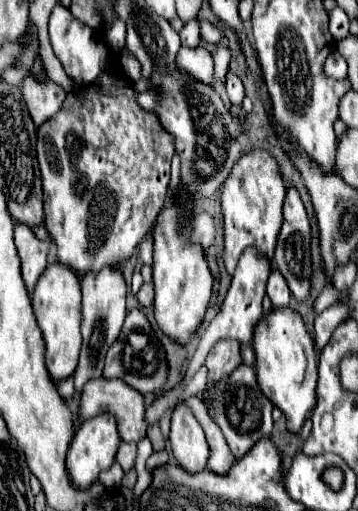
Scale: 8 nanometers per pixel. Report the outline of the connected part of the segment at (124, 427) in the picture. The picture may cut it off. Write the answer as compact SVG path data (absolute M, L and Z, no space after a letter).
M90 381L82 389L80 397L80 409L78 409L78 419L88 421L100 413L112 413L118 421L118 433L122 441L140 441L146 433L146 419L144 419L144 397L142 393L136 393L130 385L124 385L124 381Z

